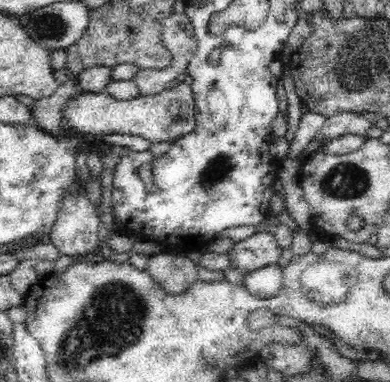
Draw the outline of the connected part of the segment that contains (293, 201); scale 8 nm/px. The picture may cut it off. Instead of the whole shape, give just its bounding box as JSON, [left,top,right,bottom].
[278,157,314,233]

